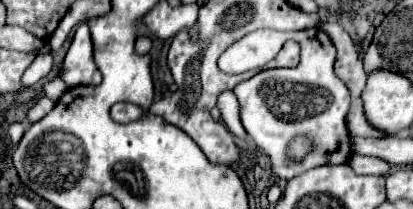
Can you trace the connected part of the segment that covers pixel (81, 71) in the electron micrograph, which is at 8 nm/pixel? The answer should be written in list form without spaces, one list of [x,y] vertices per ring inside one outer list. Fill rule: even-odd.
[[[80,24],[76,28],[74,40],[70,44],[70,50],[64,58],[60,78],[70,86],[96,86],[102,82],[102,74],[98,72],[92,56],[92,38],[90,28],[86,24]]]

